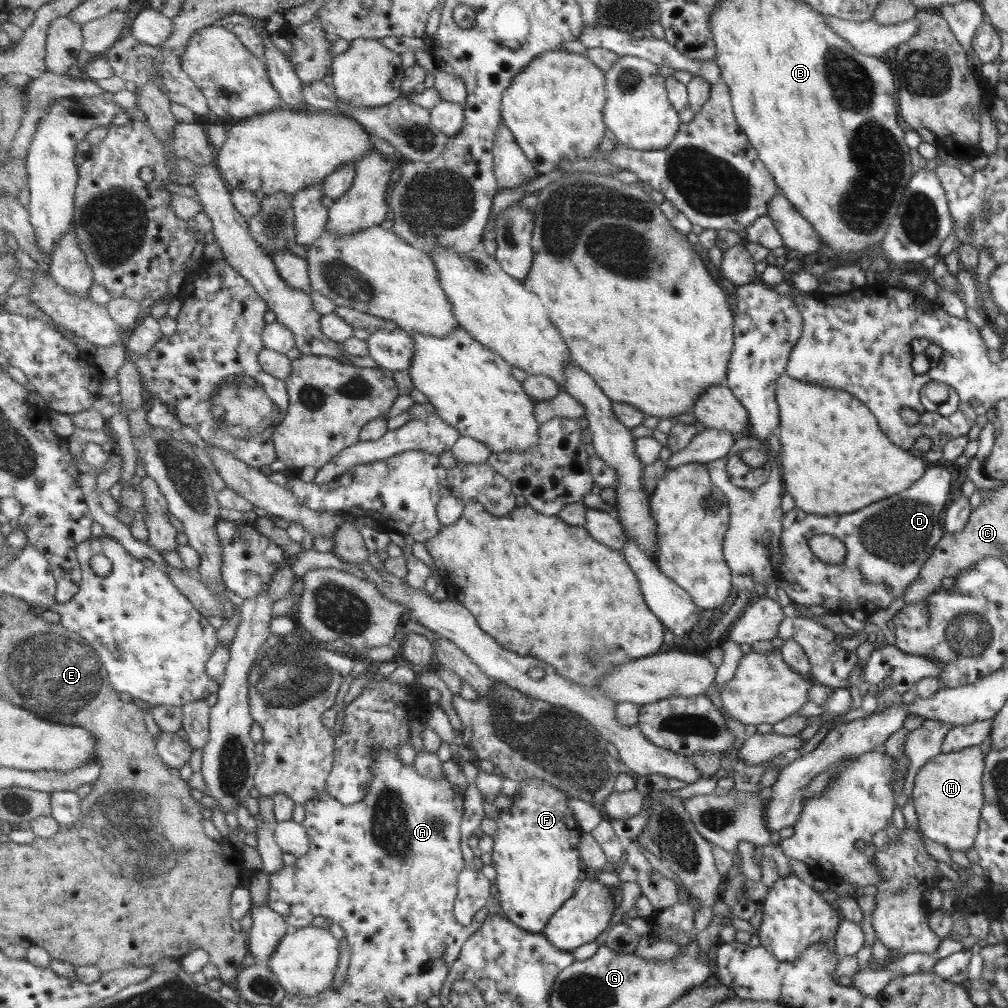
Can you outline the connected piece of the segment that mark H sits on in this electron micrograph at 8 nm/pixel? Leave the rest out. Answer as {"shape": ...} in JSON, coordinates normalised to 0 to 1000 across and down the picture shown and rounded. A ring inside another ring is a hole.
{"shape":[[[964,739],[951,745],[930,747],[911,763],[903,787],[908,796],[912,821],[918,831],[935,837],[941,844],[958,845],[965,839],[976,800],[976,753],[972,739]]]}

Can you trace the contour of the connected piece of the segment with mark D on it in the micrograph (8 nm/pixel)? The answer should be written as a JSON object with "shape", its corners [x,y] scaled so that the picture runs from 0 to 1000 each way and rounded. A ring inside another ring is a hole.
{"shape":[[[937,463],[920,464],[913,475],[893,490],[877,494],[873,498],[865,498],[863,502],[845,510],[815,512],[788,503],[777,509],[775,515],[774,559],[769,574],[774,575],[776,585],[785,597],[792,600],[816,601],[829,610],[855,605],[860,612],[868,606],[878,605],[889,593],[896,591],[899,582],[911,572],[913,563],[925,550],[929,539],[937,533],[933,510],[938,506],[942,484],[944,475]],[[810,530],[827,532],[839,541],[839,554],[835,562],[821,561],[807,549],[803,538]]]}

